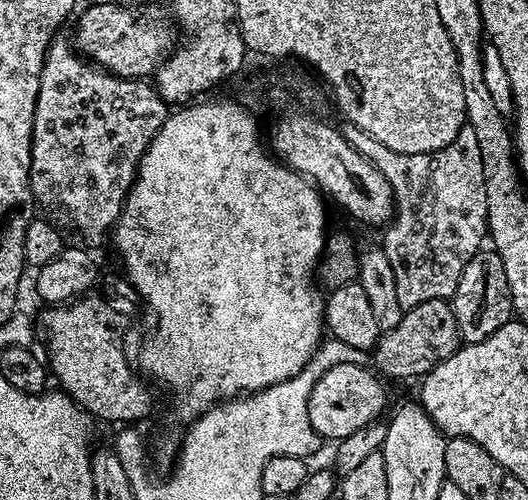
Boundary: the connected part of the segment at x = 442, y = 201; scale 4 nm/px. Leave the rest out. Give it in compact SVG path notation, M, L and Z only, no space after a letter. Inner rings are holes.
M342 121L339 129L358 153L364 154L381 170L381 174L385 174L394 192L395 213L382 233L381 247L395 272L396 293L401 308L407 311L425 301L451 299L469 258L481 250L482 242L486 241L488 235L488 192L485 190L484 166L477 134L472 127L464 125L457 138L441 150L399 155L395 150L381 146L381 142L375 138L369 138L366 132L352 123Z

